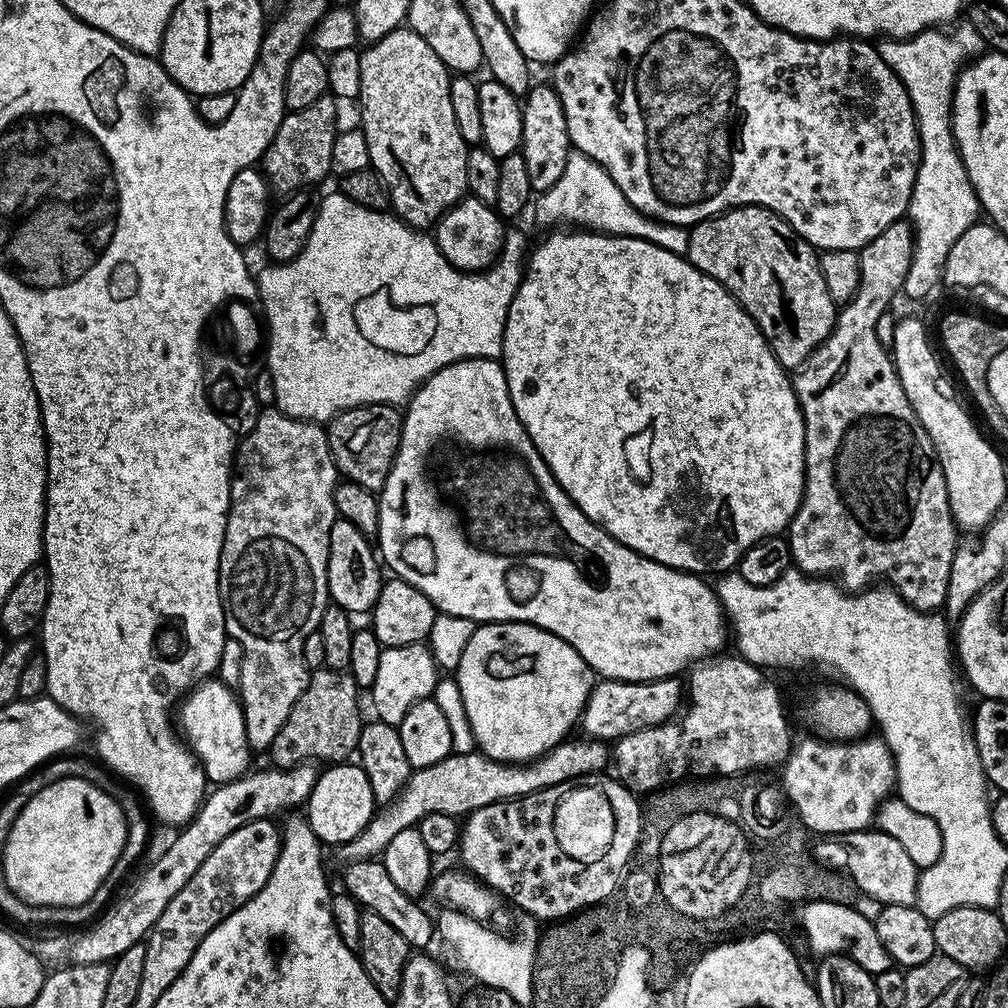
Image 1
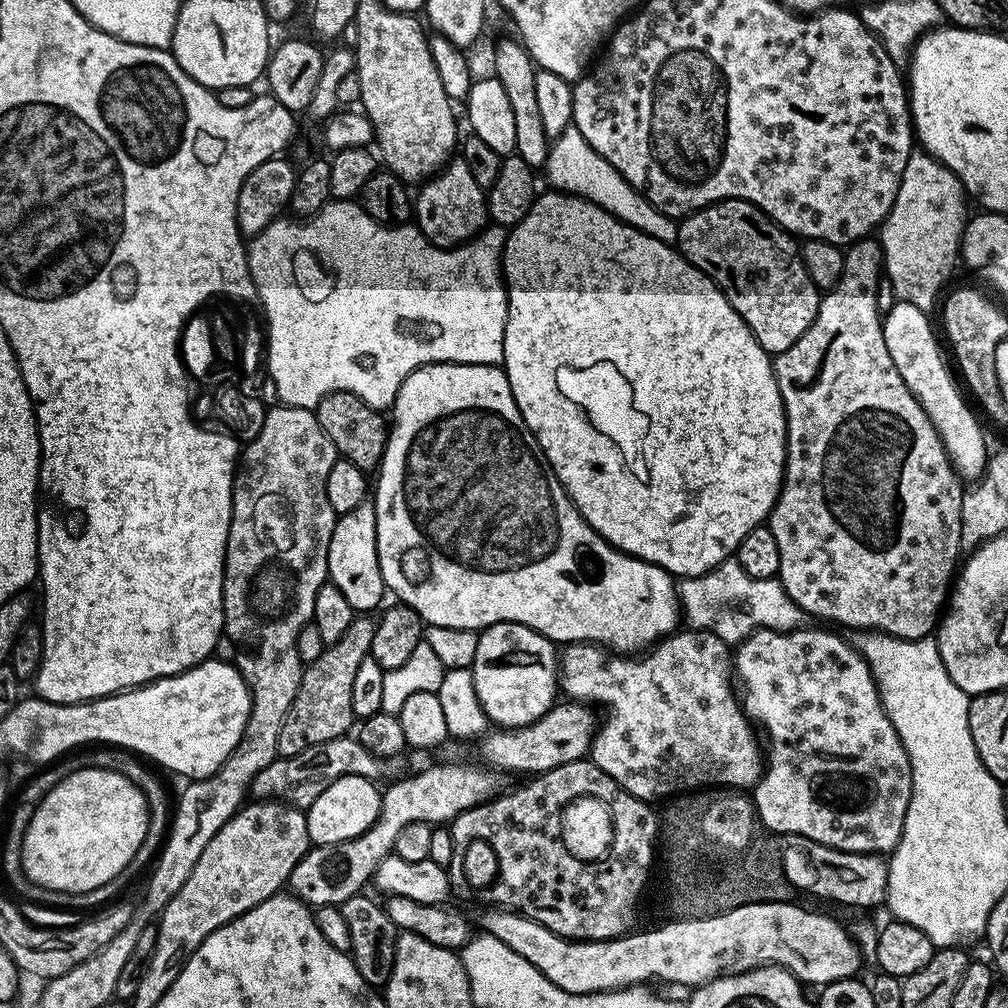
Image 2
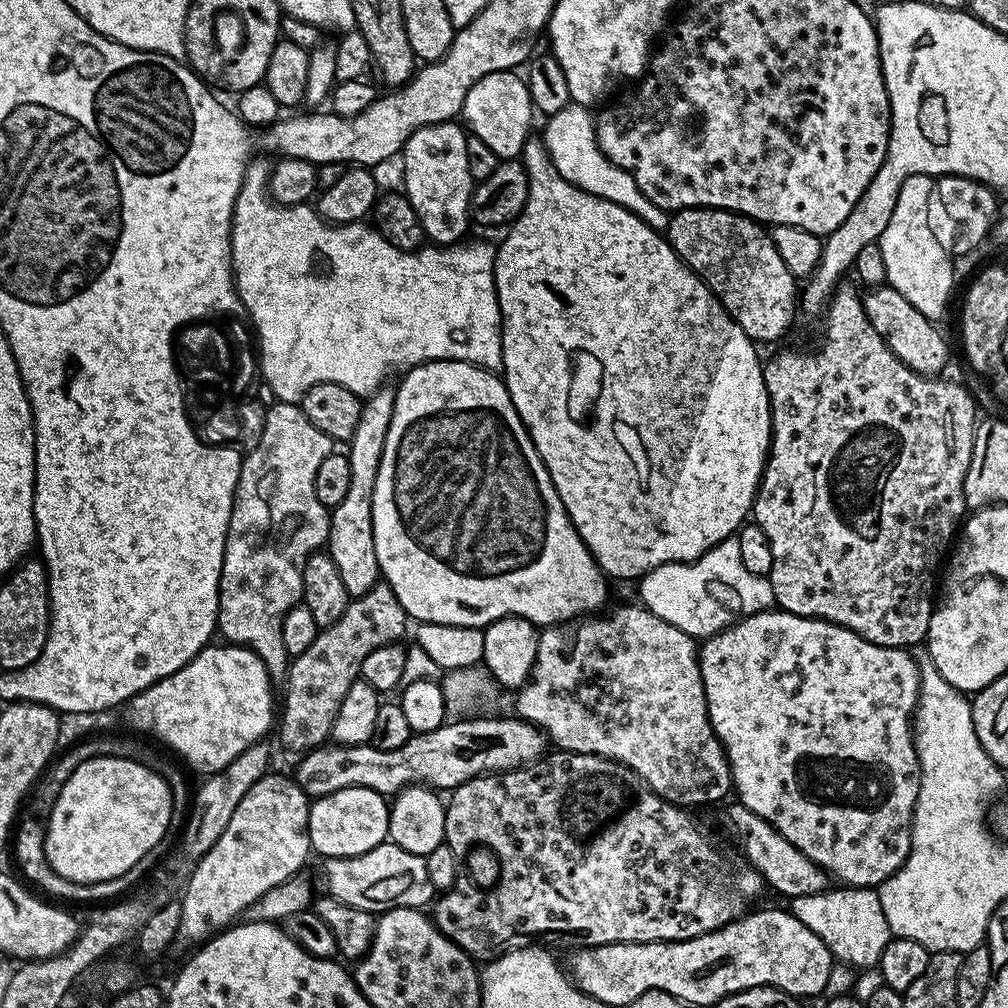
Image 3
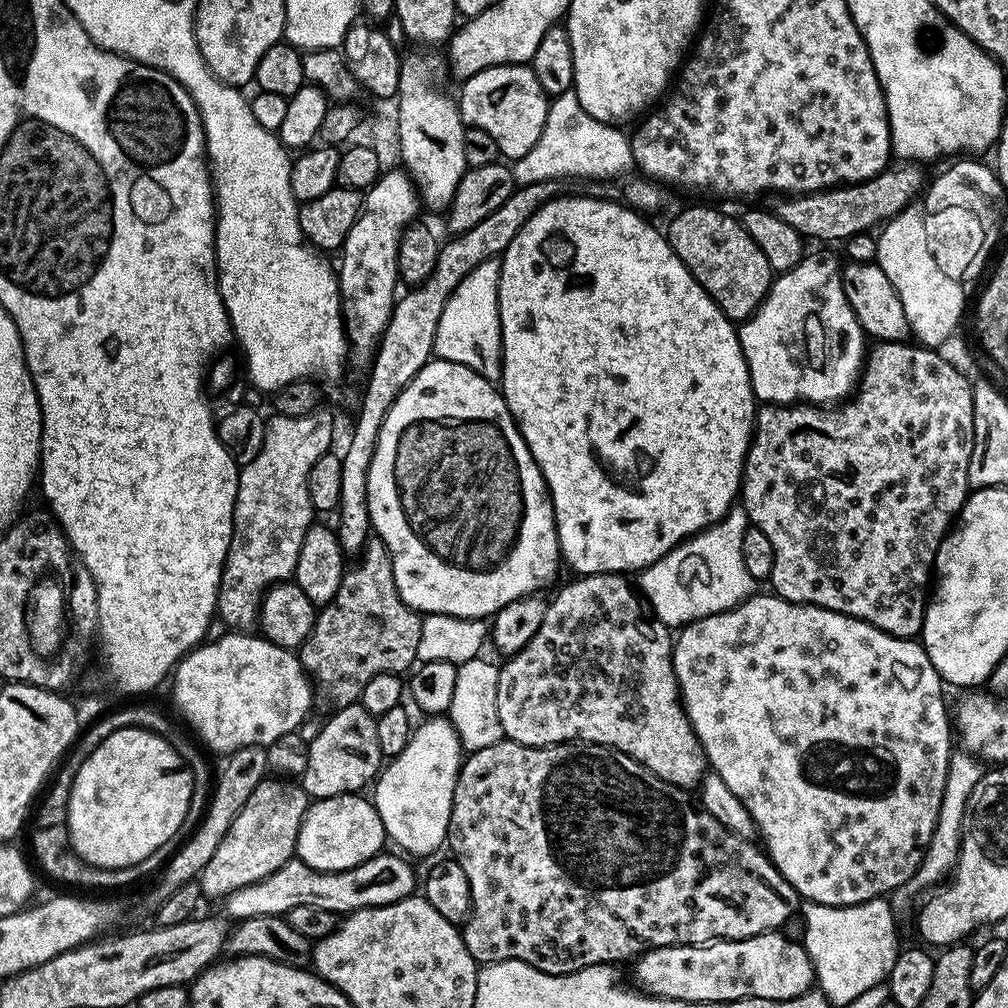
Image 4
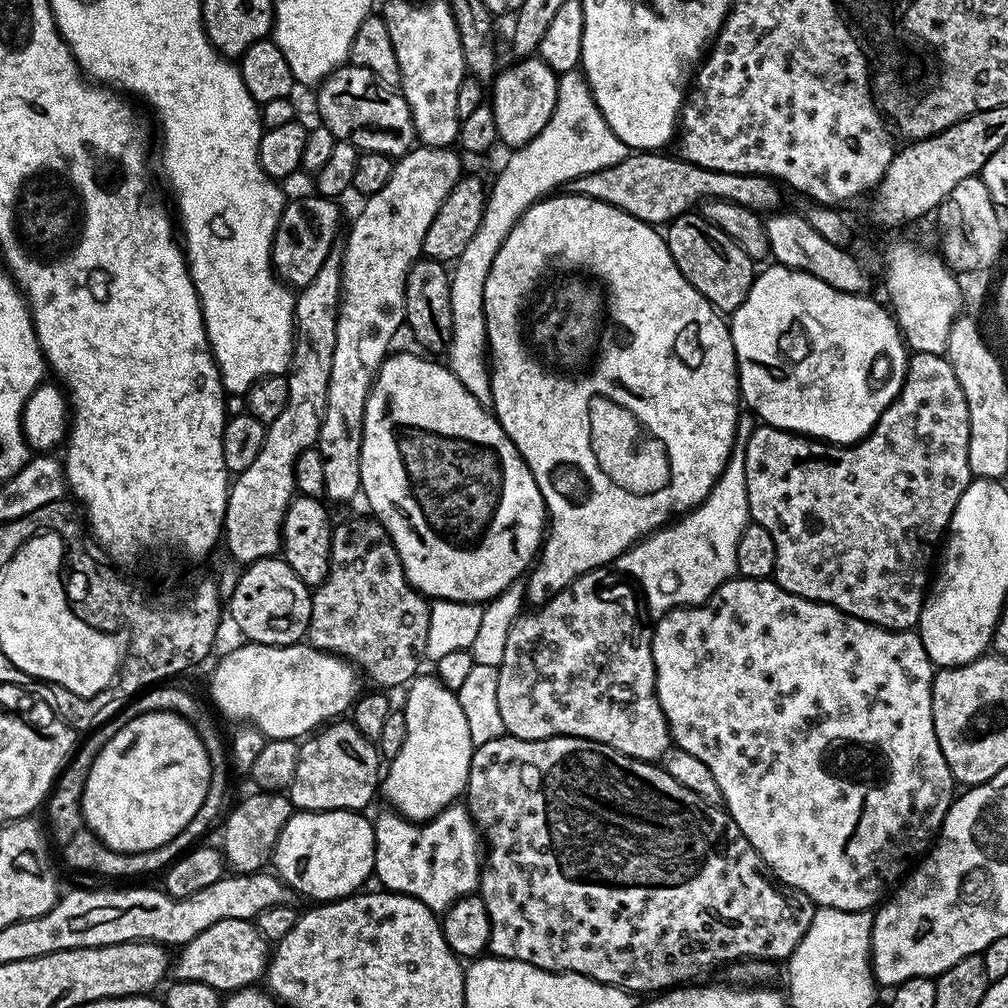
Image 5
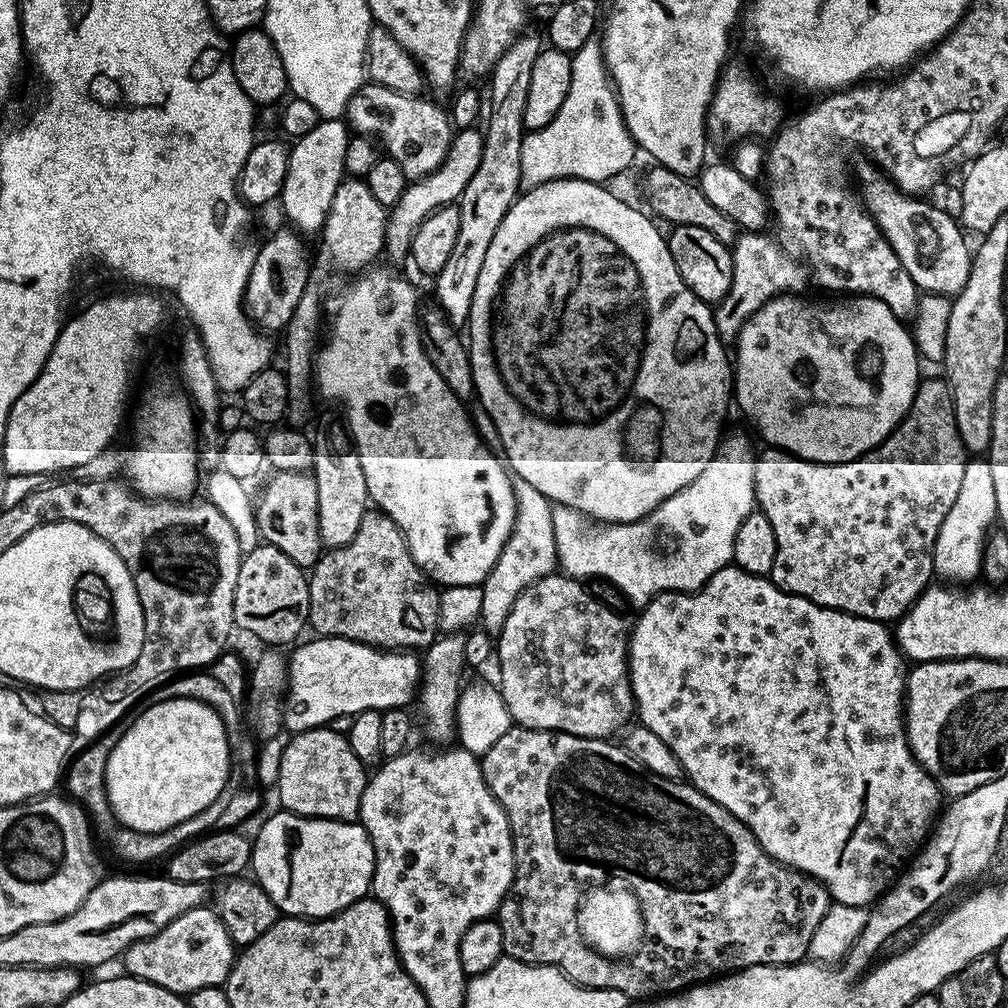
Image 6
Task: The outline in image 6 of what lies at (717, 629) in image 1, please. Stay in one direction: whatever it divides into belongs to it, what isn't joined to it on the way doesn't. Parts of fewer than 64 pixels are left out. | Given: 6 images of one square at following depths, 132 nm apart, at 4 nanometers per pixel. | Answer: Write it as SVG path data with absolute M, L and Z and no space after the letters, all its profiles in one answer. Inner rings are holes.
M388 268L364 270L355 277L353 284L345 286L341 292L336 292L332 297L325 299L322 304L323 311L332 315L332 329L327 329L327 339L317 351L314 365L314 388L320 391L324 400L333 400L344 407L343 415L346 417L346 427L352 433L352 442L356 445L356 453L362 462L362 474L366 474L369 501L379 511L382 511L393 520L404 532L410 554L414 562L424 571L429 580L440 586L453 588L454 586L482 585L490 574L507 539L510 538L515 524L515 496L511 488L511 475L501 457L495 456L487 449L476 432L474 420L468 417L465 405L457 398L450 386L442 382L438 370L430 366L424 353L424 344L420 340L420 325L418 323L418 303L416 292L400 276L395 276Z

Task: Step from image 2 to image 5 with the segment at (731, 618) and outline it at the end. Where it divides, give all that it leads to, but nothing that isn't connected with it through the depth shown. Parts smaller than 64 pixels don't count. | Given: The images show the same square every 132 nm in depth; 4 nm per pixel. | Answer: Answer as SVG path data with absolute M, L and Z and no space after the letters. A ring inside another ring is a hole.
M736 450L726 462L719 482L697 508L633 544L614 564L638 585L653 617L659 618L672 608L707 604L718 586L737 575L738 538L748 523L746 462L743 451Z

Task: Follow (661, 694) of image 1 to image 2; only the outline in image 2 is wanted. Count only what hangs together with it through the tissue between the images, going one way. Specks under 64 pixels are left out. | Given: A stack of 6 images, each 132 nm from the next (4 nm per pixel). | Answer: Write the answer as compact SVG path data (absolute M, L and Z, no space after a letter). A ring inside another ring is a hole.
M557 702L542 718L521 728L489 730L479 737L475 759L481 765L501 773L528 772L539 774L549 772L558 766L566 766L575 760L583 760L592 751L592 740L596 737L598 716L591 707L579 702Z

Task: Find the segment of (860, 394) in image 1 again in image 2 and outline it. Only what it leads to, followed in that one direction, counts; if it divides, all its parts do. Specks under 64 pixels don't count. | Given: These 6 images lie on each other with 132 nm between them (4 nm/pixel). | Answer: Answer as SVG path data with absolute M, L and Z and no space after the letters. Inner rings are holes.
M865 238L855 241L844 253L842 278L838 278L835 286L821 295L818 314L814 322L810 322L810 330L806 330L806 334L802 334L802 338L798 338L798 342L794 342L790 350L775 353L772 369L784 403L788 449L784 459L784 481L766 526L778 542L780 584L791 600L809 617L818 616L822 620L833 620L836 624L845 624L846 627L852 628L851 630L875 630L903 640L923 640L933 635L941 619L942 609L949 599L950 589L954 584L954 573L962 556L960 515L966 488L952 466L952 459L949 458L936 427L933 426L926 410L922 410L918 398L910 394L906 382L902 382L902 374L898 374L898 366L894 366L890 350L886 350L884 325L878 312L876 297L883 272L884 254L879 239Z

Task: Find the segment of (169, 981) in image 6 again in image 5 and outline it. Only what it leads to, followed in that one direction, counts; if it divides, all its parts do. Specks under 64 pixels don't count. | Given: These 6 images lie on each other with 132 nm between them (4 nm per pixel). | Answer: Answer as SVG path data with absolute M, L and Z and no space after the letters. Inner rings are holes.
M226 918L222 922L214 922L214 926L206 926L202 934L179 949L180 957L174 960L175 979L202 982L211 988L220 986L220 983L228 984L231 980L240 980L236 982L248 986L255 985L259 976L261 979L262 968L261 965L259 968L252 964L252 960L263 954L264 947L266 941L253 921Z

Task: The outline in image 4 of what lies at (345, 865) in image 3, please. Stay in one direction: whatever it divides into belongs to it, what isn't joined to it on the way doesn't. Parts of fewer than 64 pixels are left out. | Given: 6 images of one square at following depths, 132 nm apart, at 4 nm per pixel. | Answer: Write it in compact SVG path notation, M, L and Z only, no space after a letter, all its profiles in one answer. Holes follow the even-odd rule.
M387 854L372 856L366 862L341 872L314 870L300 859L293 858L278 866L274 874L250 886L242 886L242 890L234 890L229 896L223 897L222 912L229 921L243 922L259 916L284 916L289 914L288 912L292 914L300 906L312 906L318 910L347 914L363 908L393 904L413 895L418 888L415 870L407 864L409 861L403 855L400 856Z

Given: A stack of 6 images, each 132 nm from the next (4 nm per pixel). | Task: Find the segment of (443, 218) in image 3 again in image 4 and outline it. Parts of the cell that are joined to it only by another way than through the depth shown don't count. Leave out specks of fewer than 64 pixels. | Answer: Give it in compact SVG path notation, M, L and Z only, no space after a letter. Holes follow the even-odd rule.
M412 50L400 62L400 104L398 106L398 132L400 158L412 183L416 185L420 203L425 209L443 213L458 190L464 173L468 171L466 146L464 145L465 123L460 116L460 106L448 97L444 83L450 80L450 65L436 50Z

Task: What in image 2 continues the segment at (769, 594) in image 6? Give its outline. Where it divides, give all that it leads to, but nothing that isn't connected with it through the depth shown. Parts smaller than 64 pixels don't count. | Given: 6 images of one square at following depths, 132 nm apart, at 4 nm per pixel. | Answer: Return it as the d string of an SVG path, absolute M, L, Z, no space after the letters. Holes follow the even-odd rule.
M801 626L799 628L793 628L791 632L775 632L769 628L760 628L757 632L751 632L745 640L741 640L738 647L734 652L734 676L738 681L738 692L742 697L742 707L748 719L755 722L768 735L768 744L766 740L766 763L764 765L763 773L759 782L754 789L754 803L755 812L761 825L765 824L772 832L784 832L788 836L805 836L810 838L814 842L822 842L826 846L831 848L837 848L840 852L871 852L873 854L888 854L892 849L896 847L898 841L900 841L900 835L904 829L904 823L906 822L906 810L910 806L910 798L912 797L912 767L910 766L910 758L906 754L906 750L902 746L902 742L898 738L898 730L894 730L894 726L890 722L890 718L886 714L883 702L880 701L880 690L876 685L876 679L872 676L870 666L865 662L863 655L857 652L855 647L851 643L848 644L840 636L835 636L832 632L823 632L820 628L808 628L809 626Z

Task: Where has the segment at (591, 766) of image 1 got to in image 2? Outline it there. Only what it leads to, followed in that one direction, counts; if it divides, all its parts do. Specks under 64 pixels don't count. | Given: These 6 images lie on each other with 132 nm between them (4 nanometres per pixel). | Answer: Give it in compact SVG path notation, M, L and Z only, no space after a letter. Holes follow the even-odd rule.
M479 763L432 764L405 780L393 779L380 798L378 818L370 830L358 838L333 844L317 844L309 847L305 856L288 875L287 891L313 909L322 906L342 905L348 898L365 891L364 883L376 875L378 866L387 856L393 855L398 834L414 822L444 826L463 812L470 812L488 803L501 791L499 771Z

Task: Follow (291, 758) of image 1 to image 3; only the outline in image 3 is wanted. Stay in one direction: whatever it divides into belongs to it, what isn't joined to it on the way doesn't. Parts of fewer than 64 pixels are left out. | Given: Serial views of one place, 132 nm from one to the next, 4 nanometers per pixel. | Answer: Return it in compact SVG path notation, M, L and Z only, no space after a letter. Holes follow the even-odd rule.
M378 582L366 594L349 599L342 618L338 618L334 626L321 628L320 633L314 638L314 642L310 642L307 650L302 650L302 654L291 657L288 675L282 684L284 704L282 700L282 711L278 716L278 732L280 728L281 742L290 751L296 752L295 754L311 752L313 748L321 747L331 737L334 718L338 714L338 706L342 706L342 698L346 698L346 690L350 690L352 683L360 679L360 667L366 659L366 654L378 650L378 646L383 644L403 641L404 631L407 630L408 624L410 628L410 617L398 602L389 584Z

